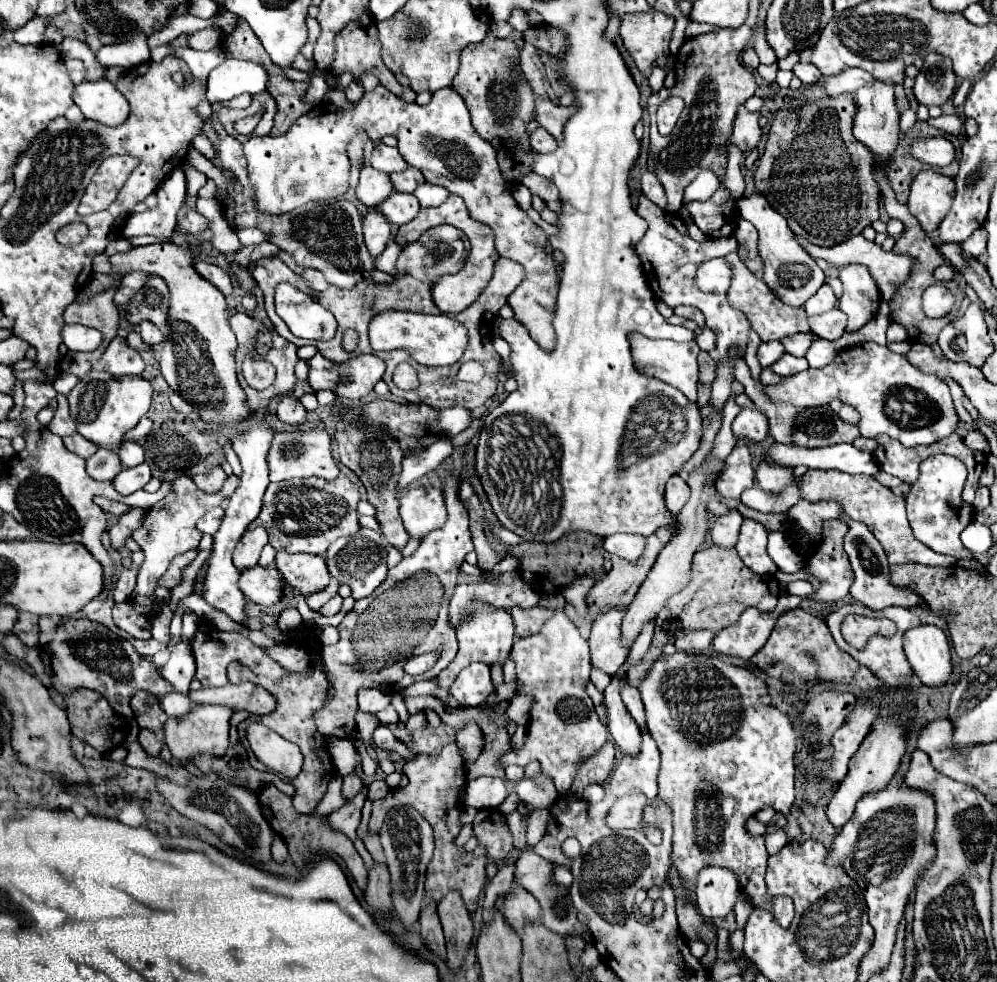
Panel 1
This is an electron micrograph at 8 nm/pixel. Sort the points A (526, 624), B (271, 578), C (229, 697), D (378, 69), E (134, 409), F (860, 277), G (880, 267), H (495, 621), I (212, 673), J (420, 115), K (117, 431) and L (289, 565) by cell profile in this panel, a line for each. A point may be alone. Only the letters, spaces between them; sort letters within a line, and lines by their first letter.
A
B
C
D
E K
F
G
H
I
J
L

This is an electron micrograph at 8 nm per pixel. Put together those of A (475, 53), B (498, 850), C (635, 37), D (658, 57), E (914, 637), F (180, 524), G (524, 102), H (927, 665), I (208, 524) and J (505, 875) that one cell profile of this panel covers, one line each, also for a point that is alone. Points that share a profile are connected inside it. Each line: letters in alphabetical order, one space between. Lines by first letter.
A G
B
C D
E H
F
I
J

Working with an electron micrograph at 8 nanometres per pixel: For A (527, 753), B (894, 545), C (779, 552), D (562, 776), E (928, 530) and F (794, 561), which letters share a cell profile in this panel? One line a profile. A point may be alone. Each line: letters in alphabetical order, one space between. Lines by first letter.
A D
B
C F
E

